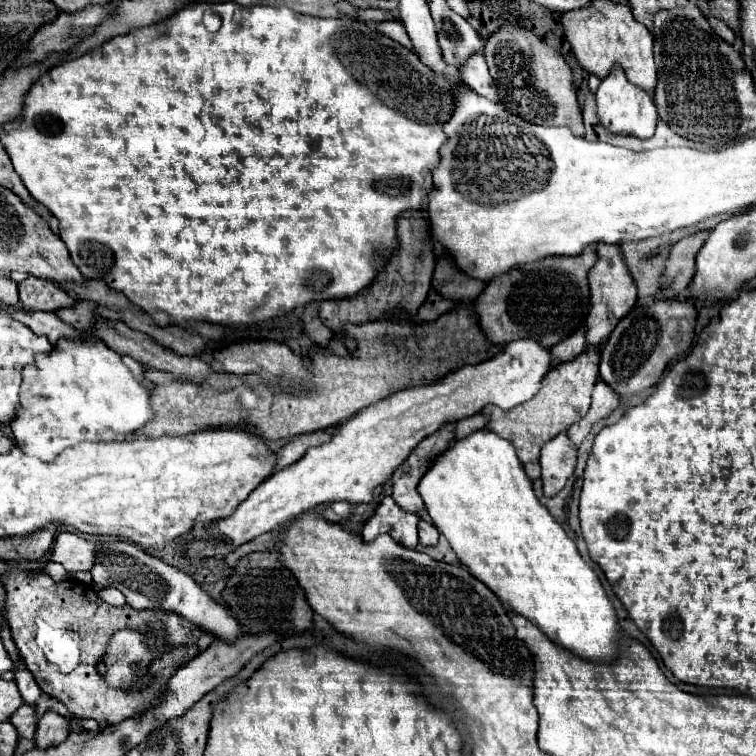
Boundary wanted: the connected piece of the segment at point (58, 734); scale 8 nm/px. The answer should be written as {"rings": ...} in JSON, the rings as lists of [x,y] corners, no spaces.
{"rings":[[[46,711],[42,715],[42,719],[38,721],[34,741],[36,741],[38,749],[48,749],[48,747],[60,745],[68,737],[68,733],[70,731],[68,731],[66,719],[54,711]]]}

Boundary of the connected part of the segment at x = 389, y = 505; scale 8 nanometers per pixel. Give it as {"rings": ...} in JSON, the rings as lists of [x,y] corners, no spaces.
{"rings":[[[382,497],[374,515],[364,523],[362,539],[368,543],[376,539],[380,533],[388,533],[396,543],[408,549],[416,549],[418,547],[418,531],[416,531],[418,521],[420,521],[418,515],[400,509],[392,497]]]}

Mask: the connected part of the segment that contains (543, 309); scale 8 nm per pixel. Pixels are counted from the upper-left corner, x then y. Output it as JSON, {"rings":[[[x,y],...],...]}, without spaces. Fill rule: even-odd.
{"rings":[[[590,245],[582,251],[582,255],[554,255],[536,263],[514,267],[510,273],[494,277],[474,301],[480,329],[486,339],[498,347],[504,347],[514,339],[530,337],[542,347],[552,349],[568,335],[582,329],[590,311],[588,269],[596,261],[596,245]]]}

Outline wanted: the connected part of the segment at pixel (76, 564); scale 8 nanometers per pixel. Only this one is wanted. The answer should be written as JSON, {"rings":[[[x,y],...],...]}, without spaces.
{"rings":[[[58,533],[52,549],[52,561],[62,563],[70,573],[90,571],[94,567],[94,559],[98,549],[94,543],[82,539],[76,533]]]}

